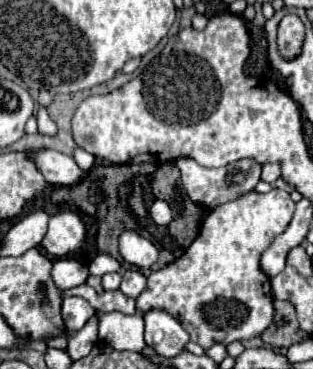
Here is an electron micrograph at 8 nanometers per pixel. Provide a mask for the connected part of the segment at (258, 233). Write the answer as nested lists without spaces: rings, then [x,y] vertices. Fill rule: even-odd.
[[[271,189],[269,193],[249,191],[215,207],[205,217],[201,233],[191,247],[177,261],[147,277],[147,287],[137,297],[137,311],[167,311],[183,325],[191,341],[203,349],[215,343],[229,345],[257,337],[273,321],[271,285],[259,267],[259,257],[287,229],[293,213],[295,201],[283,189]]]

